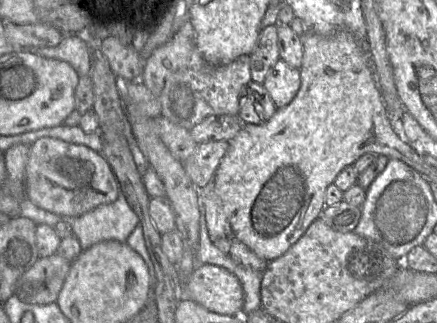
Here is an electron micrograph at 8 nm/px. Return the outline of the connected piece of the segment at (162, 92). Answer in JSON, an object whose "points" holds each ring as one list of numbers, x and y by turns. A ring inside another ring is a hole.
{"points":[[186,21,169,42,144,60,140,80,160,101,161,115,190,131,208,116,238,115,242,92,252,80,250,55,241,55,227,65,209,64,197,49,192,23]]}

